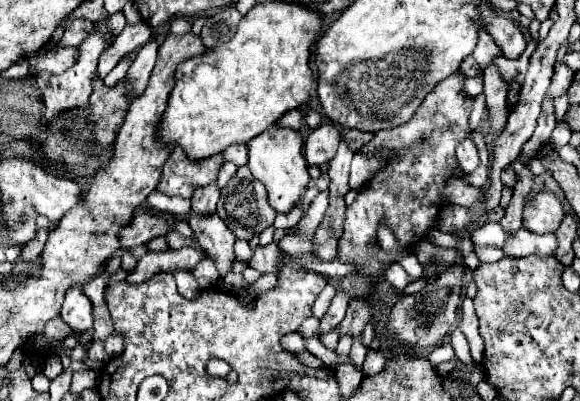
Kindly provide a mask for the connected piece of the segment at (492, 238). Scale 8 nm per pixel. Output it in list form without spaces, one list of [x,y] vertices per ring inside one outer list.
[[[485,223],[485,225],[471,229],[471,241],[475,243],[475,247],[487,247],[487,245],[503,247],[507,237],[509,237],[509,233],[505,233],[501,229],[501,225],[497,225],[497,223]]]

